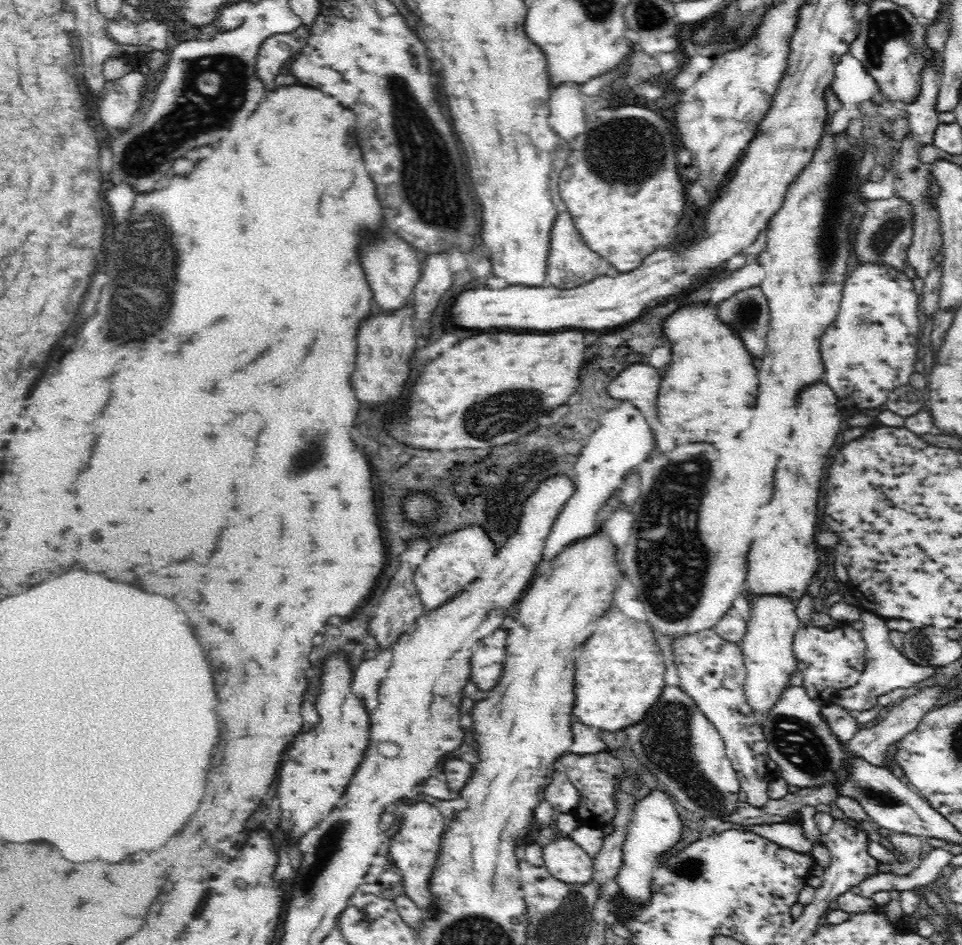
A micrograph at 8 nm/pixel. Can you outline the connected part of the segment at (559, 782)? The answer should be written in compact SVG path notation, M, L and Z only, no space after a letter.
M556 770L551 774L550 784L545 786L543 796L560 813L574 812L580 800L579 790L571 780Z

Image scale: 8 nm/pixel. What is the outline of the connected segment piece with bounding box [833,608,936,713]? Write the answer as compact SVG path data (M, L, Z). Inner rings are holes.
M860 608L860 621L864 625L860 634L866 643L866 662L864 670L858 682L852 688L844 688L838 692L838 696L833 699L833 704L841 706L846 710L856 713L861 710L868 710L877 704L877 699L881 695L893 691L897 688L906 689L928 676L932 676L936 670L930 666L920 666L918 663L910 661L902 655L898 648L890 643L888 637L889 629L884 619L878 617L872 611Z

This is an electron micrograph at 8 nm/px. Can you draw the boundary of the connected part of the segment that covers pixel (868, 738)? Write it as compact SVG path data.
M924 688L918 694L908 696L908 698L904 698L897 705L890 706L883 711L883 715L877 722L872 724L872 727L859 728L854 733L854 736L844 743L845 758L847 760L850 760L850 758L862 758L866 762L870 762L870 764L884 768L886 766L885 761L887 760L888 746L896 741L900 741L906 733L915 729L916 725L921 722L927 712L946 705L944 696L946 696L946 692L940 690L940 688Z

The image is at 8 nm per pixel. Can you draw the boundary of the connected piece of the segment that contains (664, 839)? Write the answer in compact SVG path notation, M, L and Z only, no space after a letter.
M655 788L646 797L635 802L622 847L623 863L614 878L615 888L624 895L622 904L643 907L649 901L653 886L653 866L656 866L658 857L663 857L665 852L681 841L681 828L680 817L670 801L670 796L660 788Z

